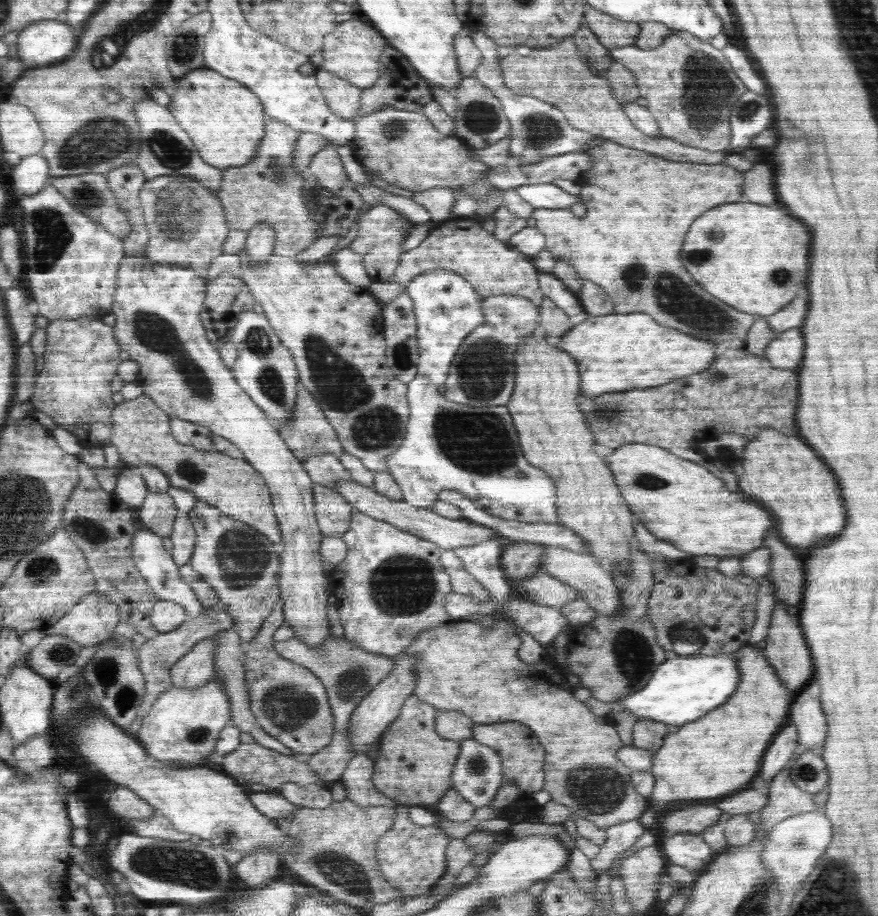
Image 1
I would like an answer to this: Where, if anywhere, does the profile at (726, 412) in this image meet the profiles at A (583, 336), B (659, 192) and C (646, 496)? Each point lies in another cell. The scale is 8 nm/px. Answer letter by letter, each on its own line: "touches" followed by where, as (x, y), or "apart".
A: touches (655, 385)
B: touches (729, 348)
C: touches (653, 445)

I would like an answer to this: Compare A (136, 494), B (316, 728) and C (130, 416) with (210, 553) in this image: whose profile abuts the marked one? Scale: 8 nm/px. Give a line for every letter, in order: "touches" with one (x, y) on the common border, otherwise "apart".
A: apart
B: touches (262, 622)
C: touches (238, 520)

